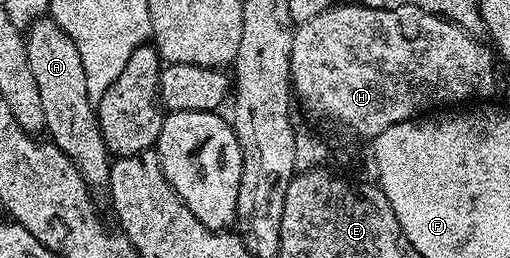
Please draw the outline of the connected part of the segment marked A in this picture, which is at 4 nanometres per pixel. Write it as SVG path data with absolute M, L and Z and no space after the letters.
M40 18L32 21L26 29L27 57L29 58L29 70L33 70L33 78L37 81L37 91L41 93L41 107L45 110L45 129L50 143L57 145L69 159L77 166L81 178L92 190L106 189L109 182L109 174L113 163L109 155L103 135L99 129L99 114L96 105L89 98L89 90L85 87L85 66L81 66L81 54L77 54L77 46L73 46L73 40L57 22L50 18Z

